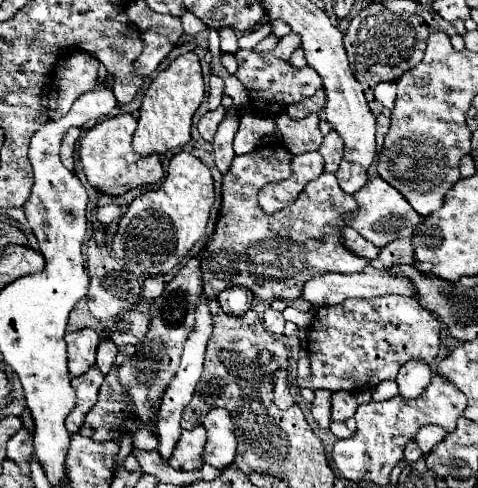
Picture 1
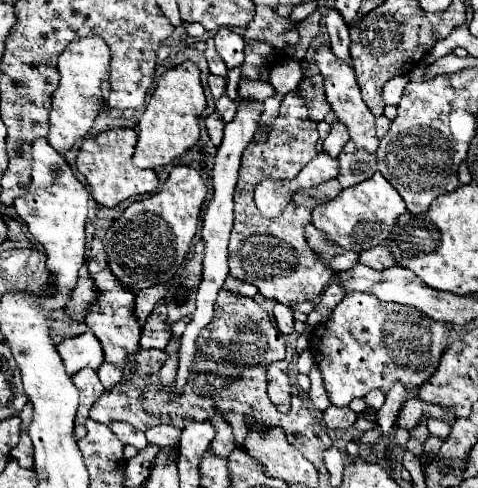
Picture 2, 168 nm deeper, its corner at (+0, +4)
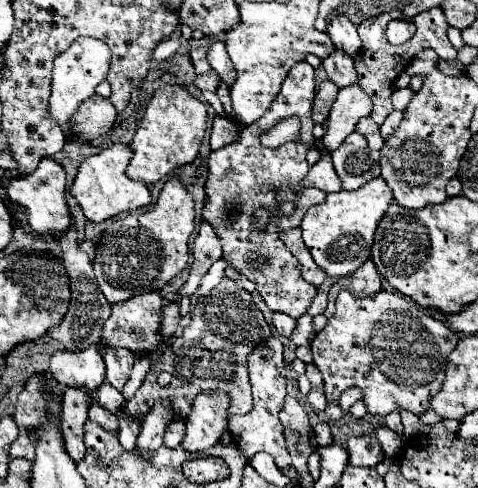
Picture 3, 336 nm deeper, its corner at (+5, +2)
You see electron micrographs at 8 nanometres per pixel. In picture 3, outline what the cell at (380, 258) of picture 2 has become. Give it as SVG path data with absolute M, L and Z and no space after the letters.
M369 259L351 275L347 277L341 277L331 289L329 289L329 305L325 309L325 317L329 319L333 313L335 313L335 297L341 289L347 289L351 291L355 297L367 297L367 295L373 295L377 291L381 291L381 277L375 269L375 263L371 263Z

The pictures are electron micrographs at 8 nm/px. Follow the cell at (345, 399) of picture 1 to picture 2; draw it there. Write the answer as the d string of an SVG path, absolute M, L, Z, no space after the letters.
M328 407L324 411L324 423L328 429L346 429L350 425L354 425L356 421L356 413L350 407Z

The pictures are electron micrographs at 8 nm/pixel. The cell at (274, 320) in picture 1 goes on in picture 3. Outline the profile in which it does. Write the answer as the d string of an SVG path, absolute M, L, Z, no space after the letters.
M273 313L273 325L275 325L275 331L283 337L291 337L293 333L293 327L295 327L295 319L285 315L285 313Z

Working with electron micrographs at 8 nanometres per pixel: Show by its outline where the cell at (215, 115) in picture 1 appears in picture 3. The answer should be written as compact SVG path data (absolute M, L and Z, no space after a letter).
M215 117L211 129L211 149L221 149L239 137L239 127L227 117Z

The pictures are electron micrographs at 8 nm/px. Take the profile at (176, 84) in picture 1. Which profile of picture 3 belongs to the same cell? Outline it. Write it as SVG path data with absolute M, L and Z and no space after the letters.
M163 85L159 87L143 115L139 129L135 131L131 149L133 157L127 165L127 175L131 179L145 181L147 185L161 181L175 167L191 163L197 157L201 139L207 129L207 109L181 85Z

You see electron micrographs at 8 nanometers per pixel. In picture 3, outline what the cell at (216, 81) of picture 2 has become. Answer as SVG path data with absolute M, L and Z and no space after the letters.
M209 71L209 73L205 73L205 75L197 75L195 85L197 85L201 91L217 91L217 87L219 87L219 75L217 75L215 71Z

